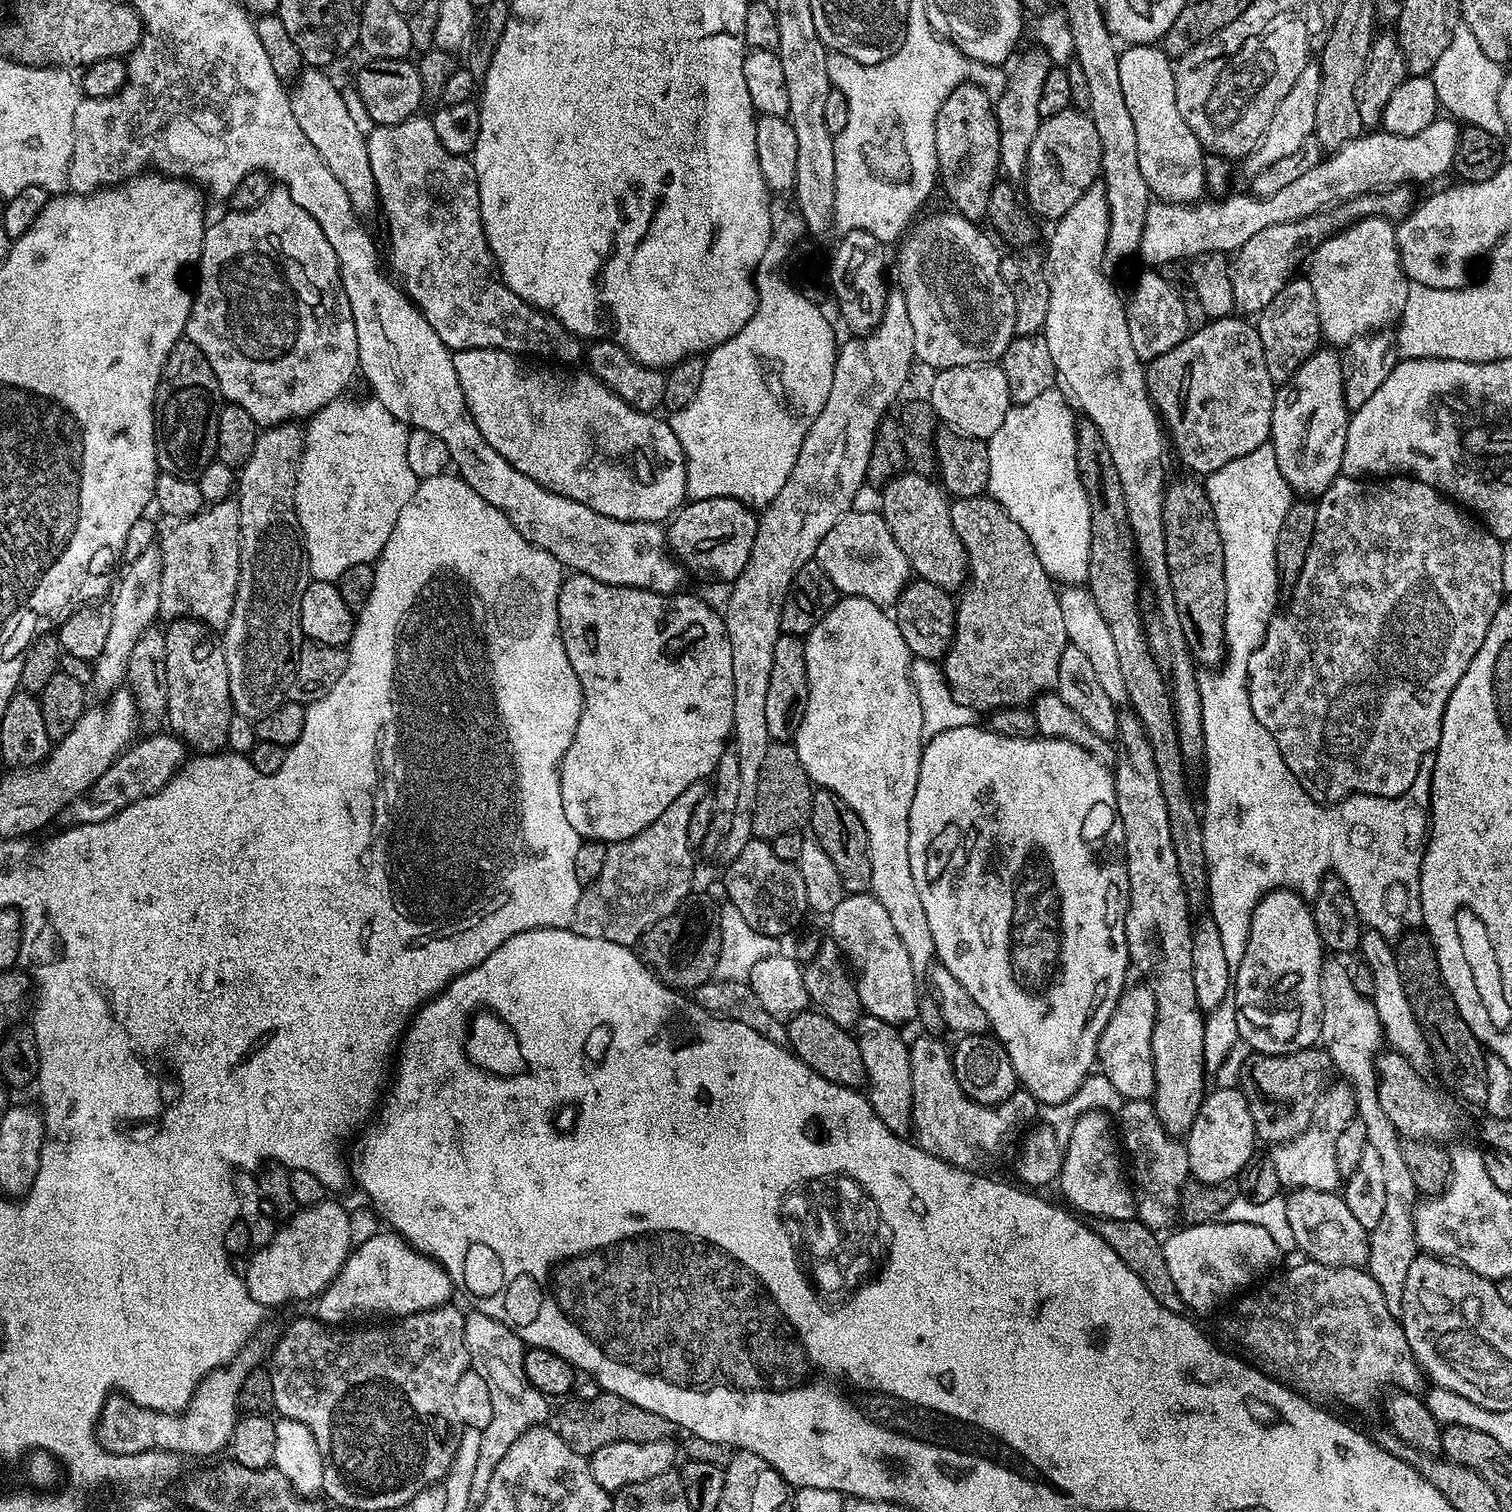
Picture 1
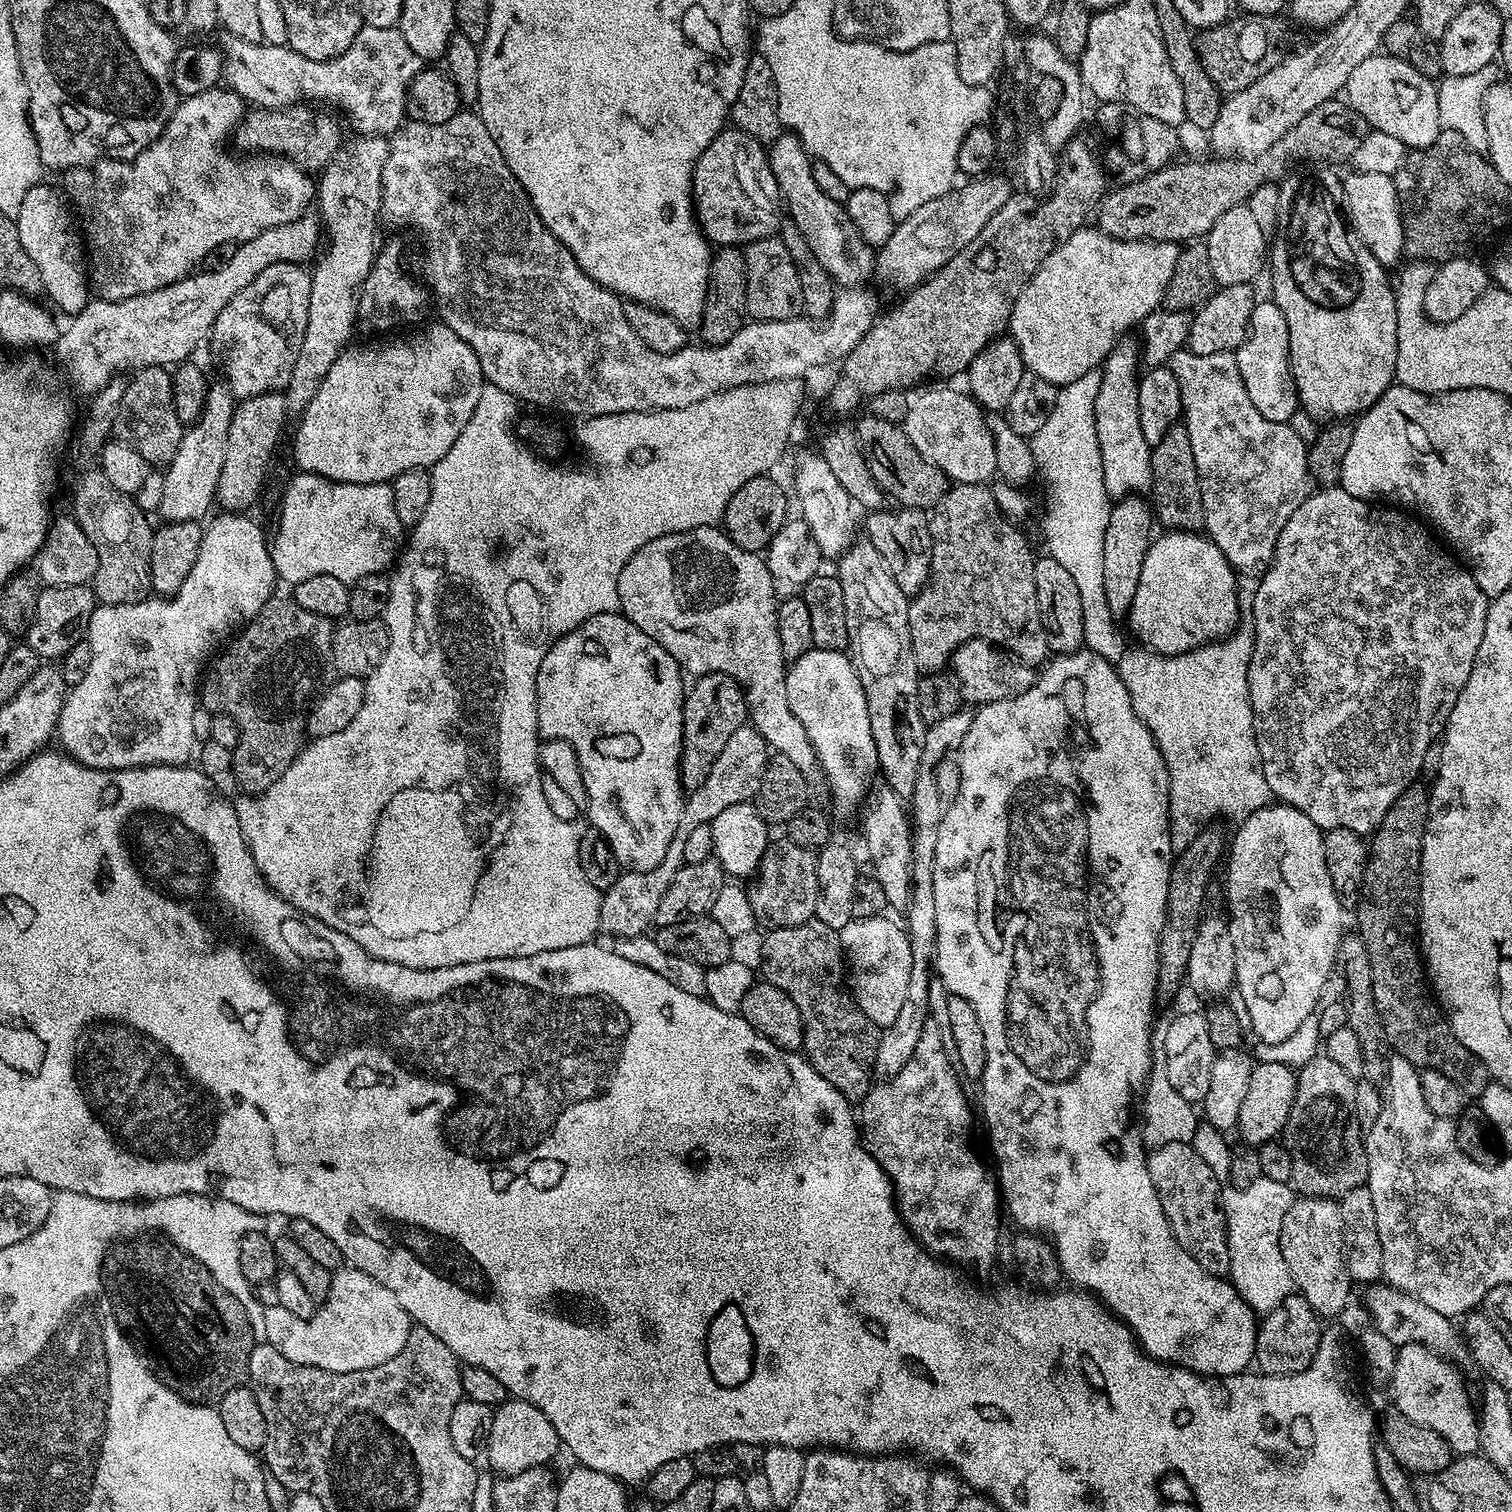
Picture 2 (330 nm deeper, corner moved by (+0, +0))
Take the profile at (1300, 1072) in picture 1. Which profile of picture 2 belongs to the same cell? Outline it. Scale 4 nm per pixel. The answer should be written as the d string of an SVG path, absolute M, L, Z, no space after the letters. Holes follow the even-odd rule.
M1317 1054L1299 1069L1296 1098L1282 1133L1282 1142L1290 1154L1290 1162L1294 1162L1294 1174L1290 1183L1300 1196L1321 1196L1327 1200L1339 1201L1341 1196L1350 1194L1350 1190L1367 1185L1368 1163L1364 1157L1362 1129L1354 1110L1355 1093L1356 1080L1329 1056Z

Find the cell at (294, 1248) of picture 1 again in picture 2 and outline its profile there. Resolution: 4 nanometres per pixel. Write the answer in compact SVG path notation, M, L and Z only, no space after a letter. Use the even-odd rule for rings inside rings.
M341 1266L332 1272L330 1294L309 1320L292 1316L277 1302L271 1306L264 1310L266 1343L274 1346L282 1358L290 1358L290 1362L331 1372L370 1370L390 1362L406 1346L406 1338L414 1327L406 1310L402 1310L402 1302L382 1282L374 1282L370 1274L351 1266Z

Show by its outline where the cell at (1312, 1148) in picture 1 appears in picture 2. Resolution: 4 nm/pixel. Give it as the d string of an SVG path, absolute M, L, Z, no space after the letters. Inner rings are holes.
M1300 1196L1293 1199L1290 1210L1282 1222L1280 1245L1282 1246L1282 1258L1286 1258L1286 1266L1296 1283L1295 1291L1304 1297L1317 1316L1336 1318L1336 1315L1347 1306L1348 1295L1351 1294L1352 1288L1354 1289L1354 1281L1350 1278L1344 1257L1344 1231L1339 1203L1321 1196Z

